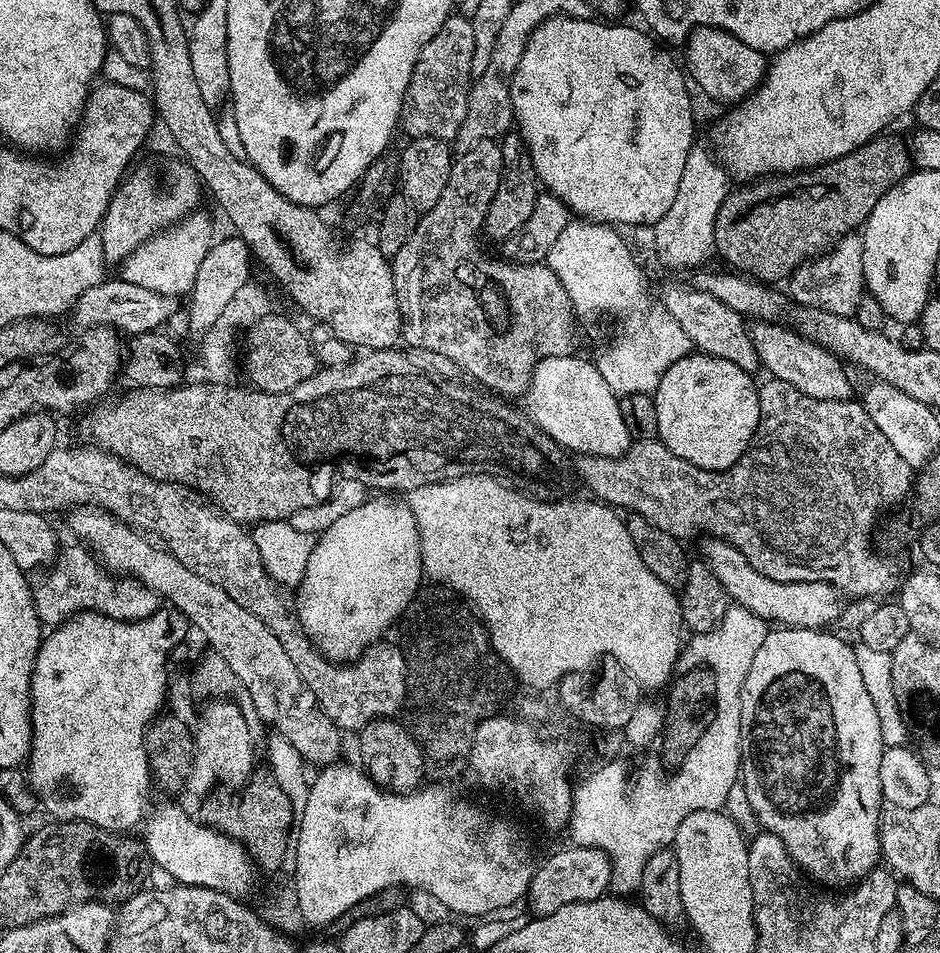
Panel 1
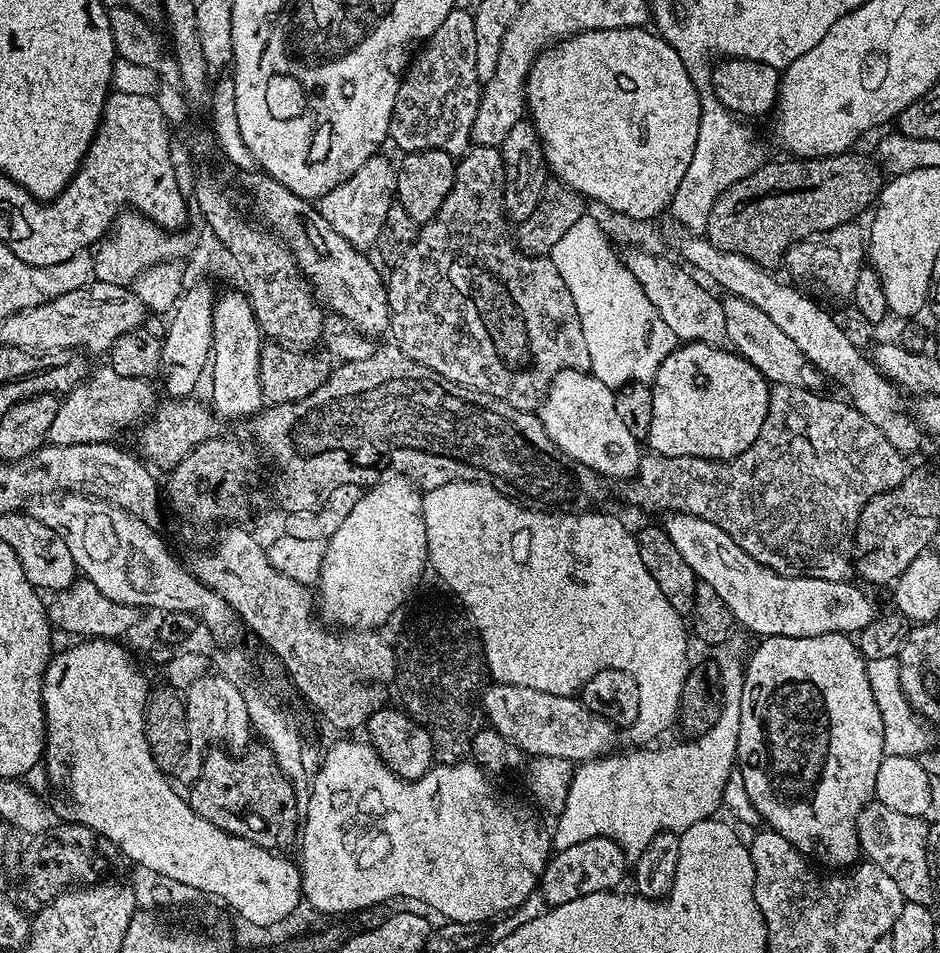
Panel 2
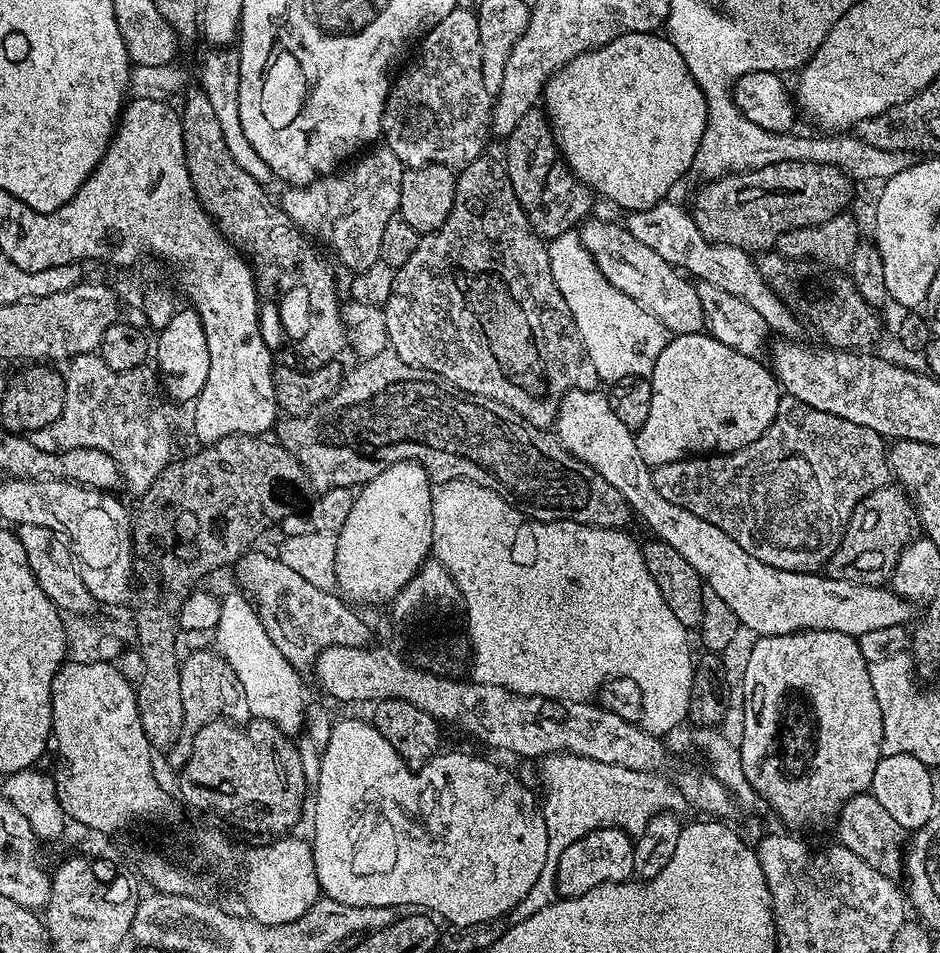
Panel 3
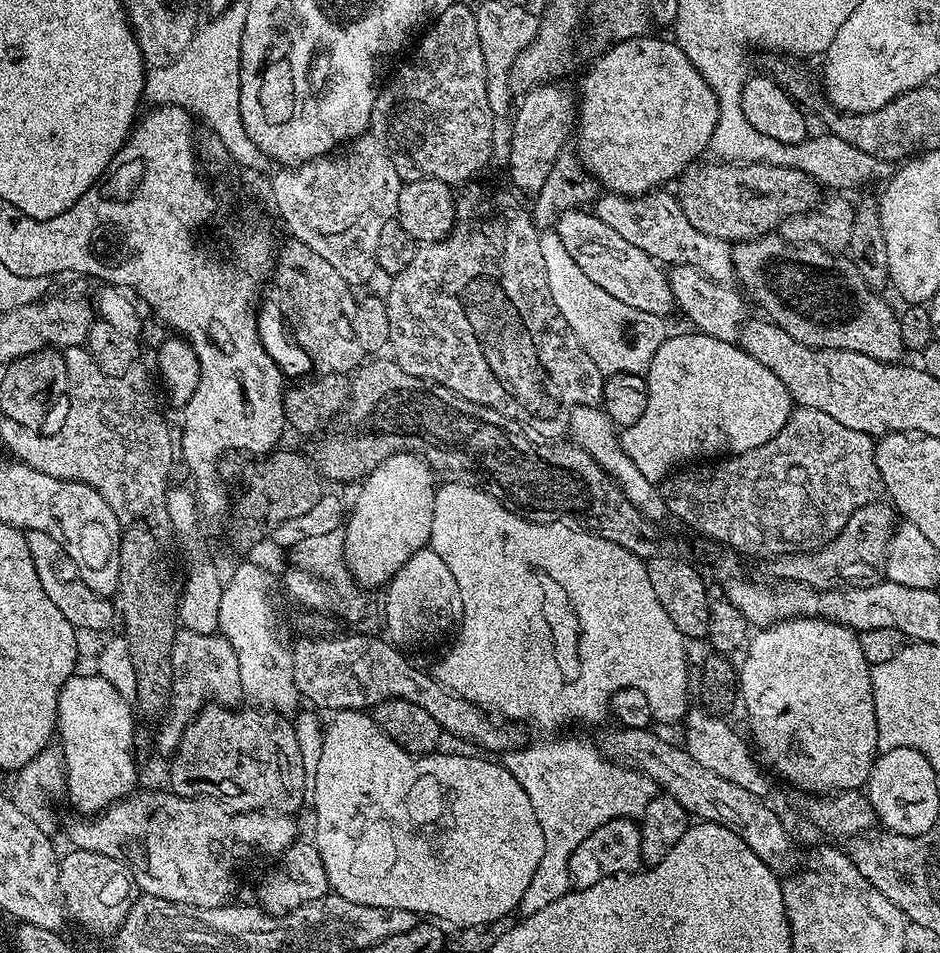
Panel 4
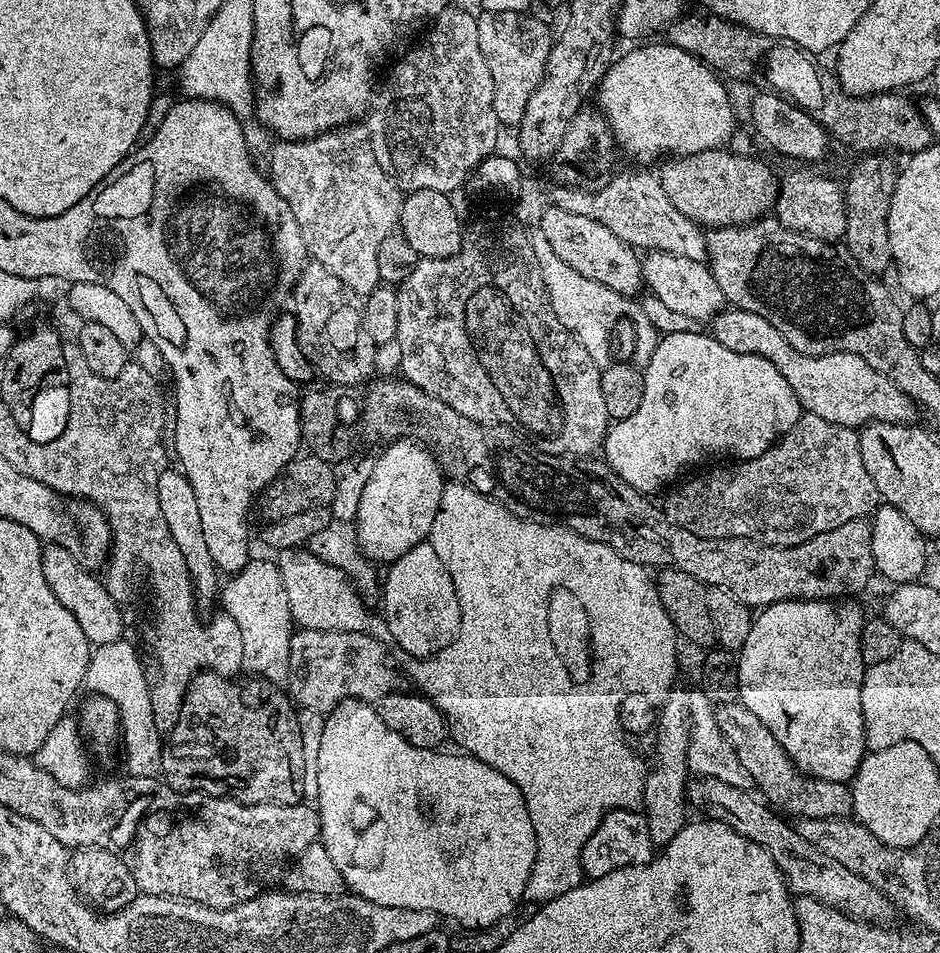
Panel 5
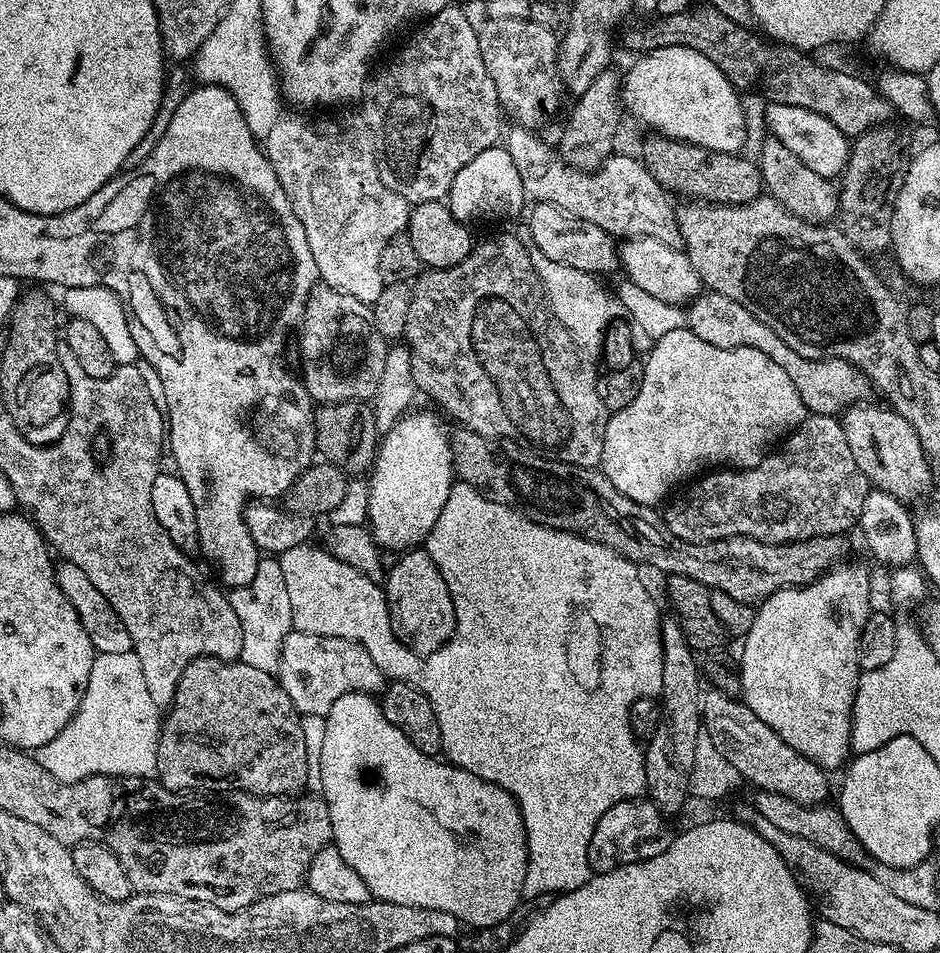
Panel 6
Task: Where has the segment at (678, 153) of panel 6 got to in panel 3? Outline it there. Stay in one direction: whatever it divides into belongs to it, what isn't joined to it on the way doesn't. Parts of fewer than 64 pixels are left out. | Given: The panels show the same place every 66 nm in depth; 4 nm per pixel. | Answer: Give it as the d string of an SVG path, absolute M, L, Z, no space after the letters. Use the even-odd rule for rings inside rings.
M778 162L731 176L709 180L690 204L698 230L714 244L740 248L749 254L775 249L778 237L795 228L821 224L845 211L852 200L853 181L841 168L814 162Z

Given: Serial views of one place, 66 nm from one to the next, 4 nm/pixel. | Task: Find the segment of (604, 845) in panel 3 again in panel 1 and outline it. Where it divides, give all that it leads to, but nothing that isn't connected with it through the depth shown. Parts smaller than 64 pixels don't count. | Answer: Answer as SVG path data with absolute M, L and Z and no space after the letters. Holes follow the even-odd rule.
M567 847L554 853L532 873L526 904L533 908L536 916L549 916L554 914L554 910L562 910L562 906L570 906L574 902L598 900L609 891L612 863L608 855L597 848Z

